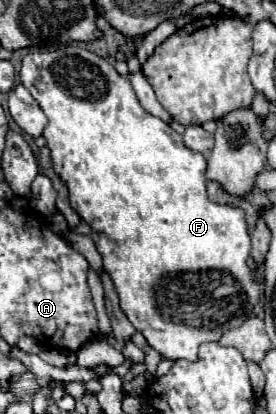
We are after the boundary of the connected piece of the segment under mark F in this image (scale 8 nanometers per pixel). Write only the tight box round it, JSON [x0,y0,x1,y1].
[21,44,259,360]

